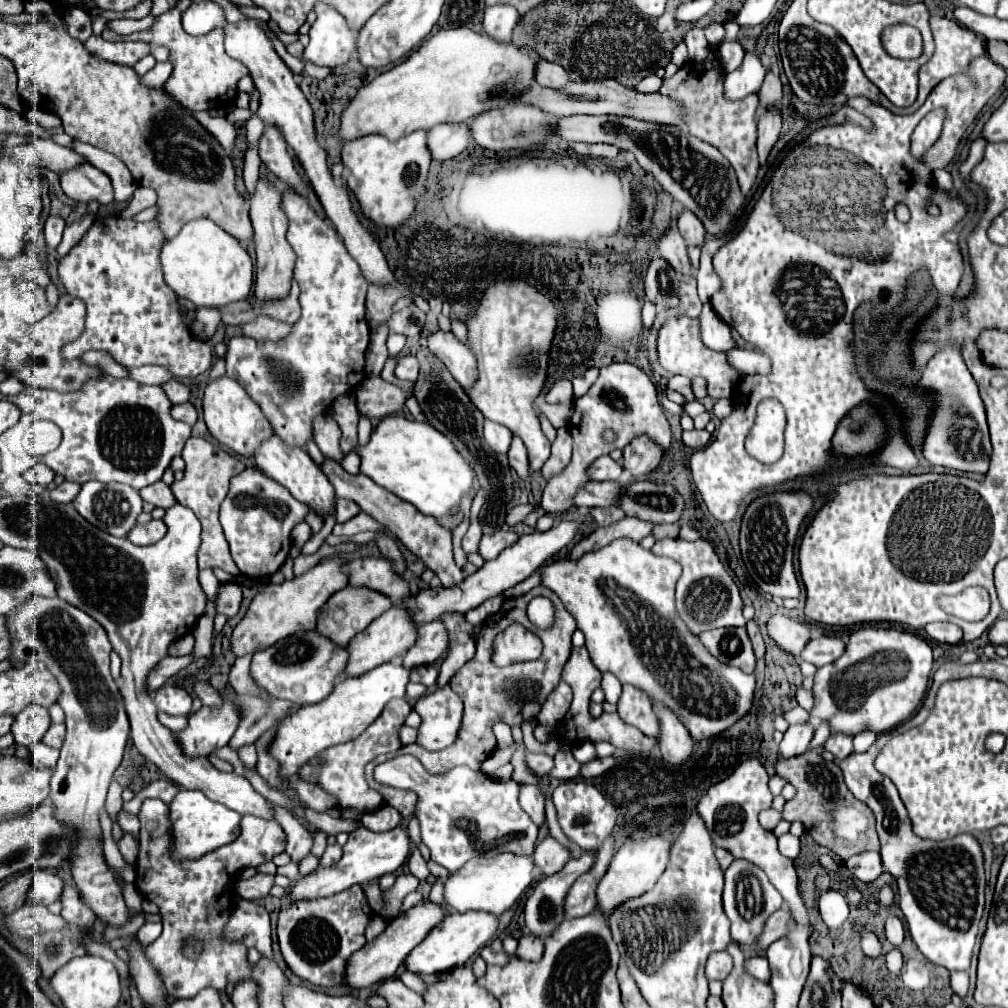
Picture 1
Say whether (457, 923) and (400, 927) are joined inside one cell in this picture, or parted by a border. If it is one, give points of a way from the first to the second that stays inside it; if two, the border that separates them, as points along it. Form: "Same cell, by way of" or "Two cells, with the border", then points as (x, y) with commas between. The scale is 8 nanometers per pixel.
Two cells, with the border (403, 968), (405, 958), (409, 956), (413, 948), (419, 946), (426, 939), (427, 934), (441, 924), (451, 911)

